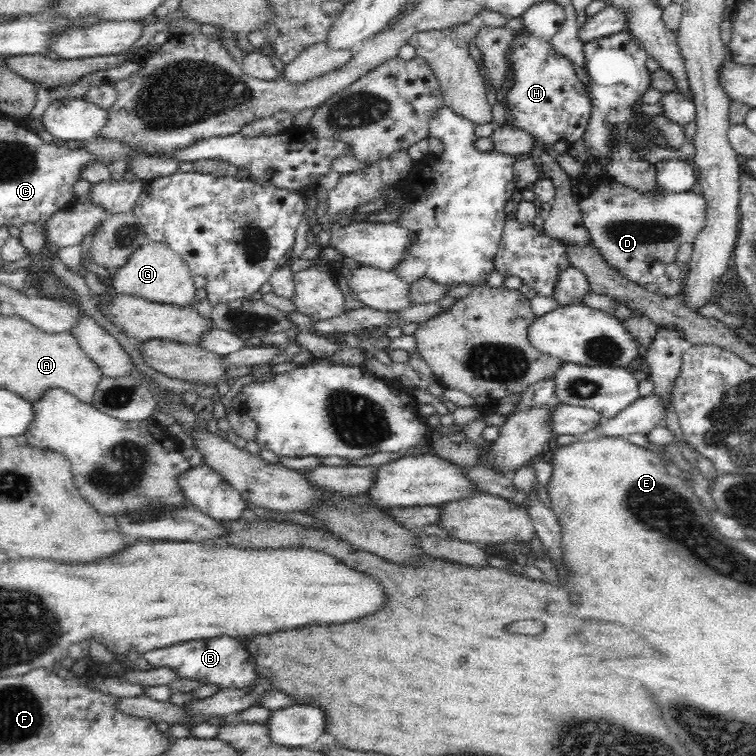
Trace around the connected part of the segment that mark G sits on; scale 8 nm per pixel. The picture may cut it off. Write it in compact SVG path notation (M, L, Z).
M148 241L139 246L124 263L113 270L107 284L116 294L142 297L150 302L172 306L187 306L195 292L193 274L184 259L166 243Z

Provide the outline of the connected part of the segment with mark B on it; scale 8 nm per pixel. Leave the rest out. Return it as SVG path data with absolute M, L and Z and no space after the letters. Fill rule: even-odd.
M232 637L199 638L151 650L142 655L152 669L167 668L174 672L176 679L201 682L202 685L216 686L219 690L231 687L244 690L258 682L259 674L254 662L249 658L241 640Z

